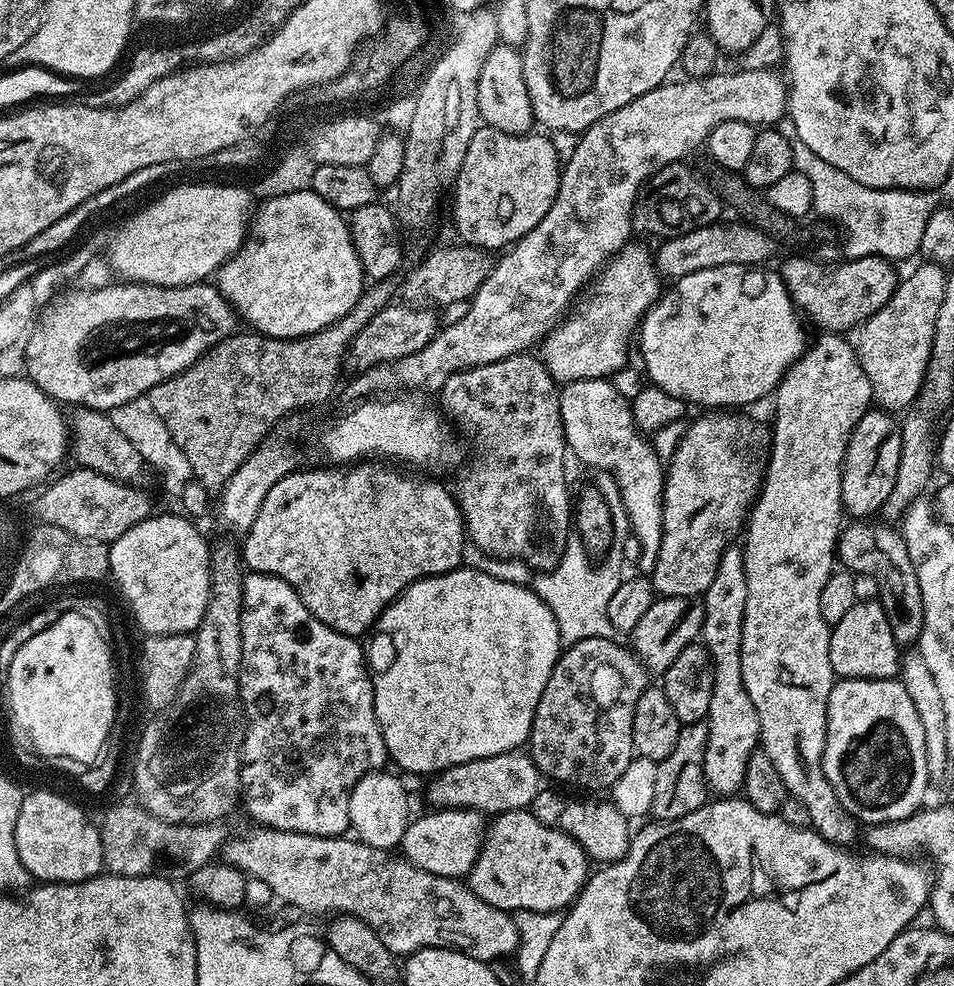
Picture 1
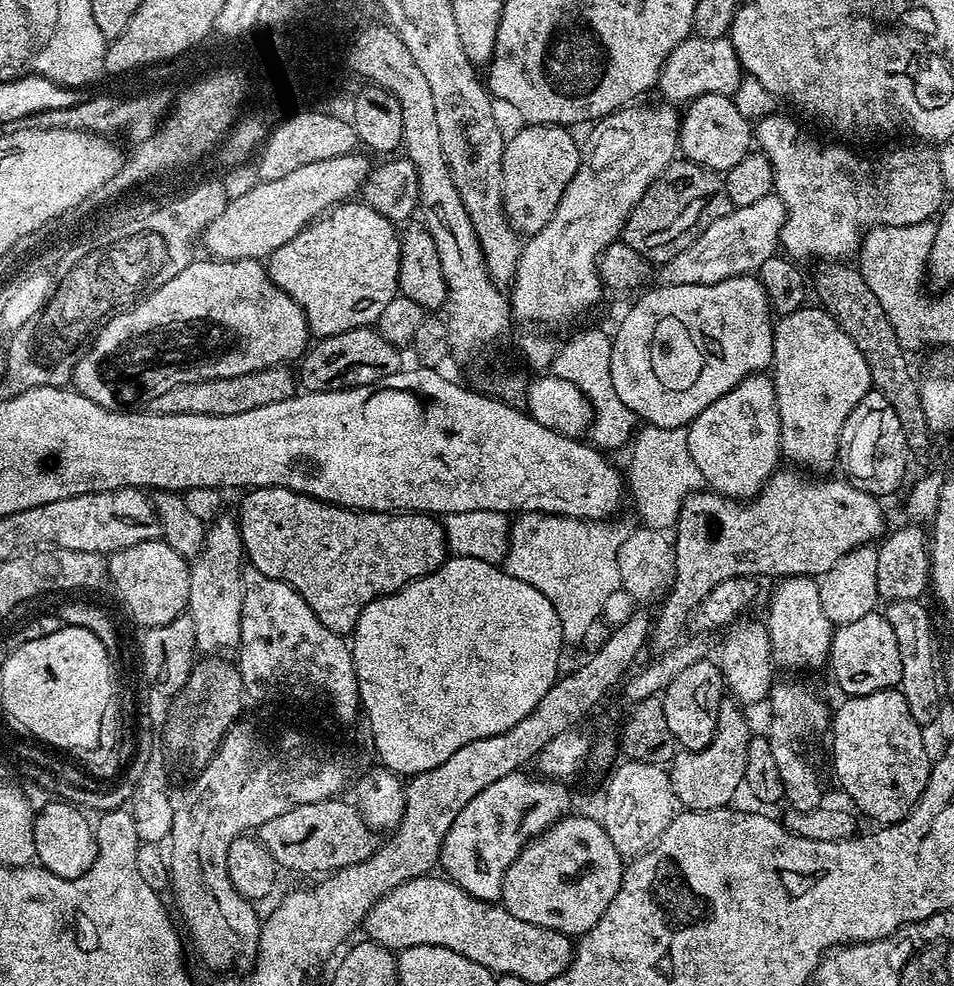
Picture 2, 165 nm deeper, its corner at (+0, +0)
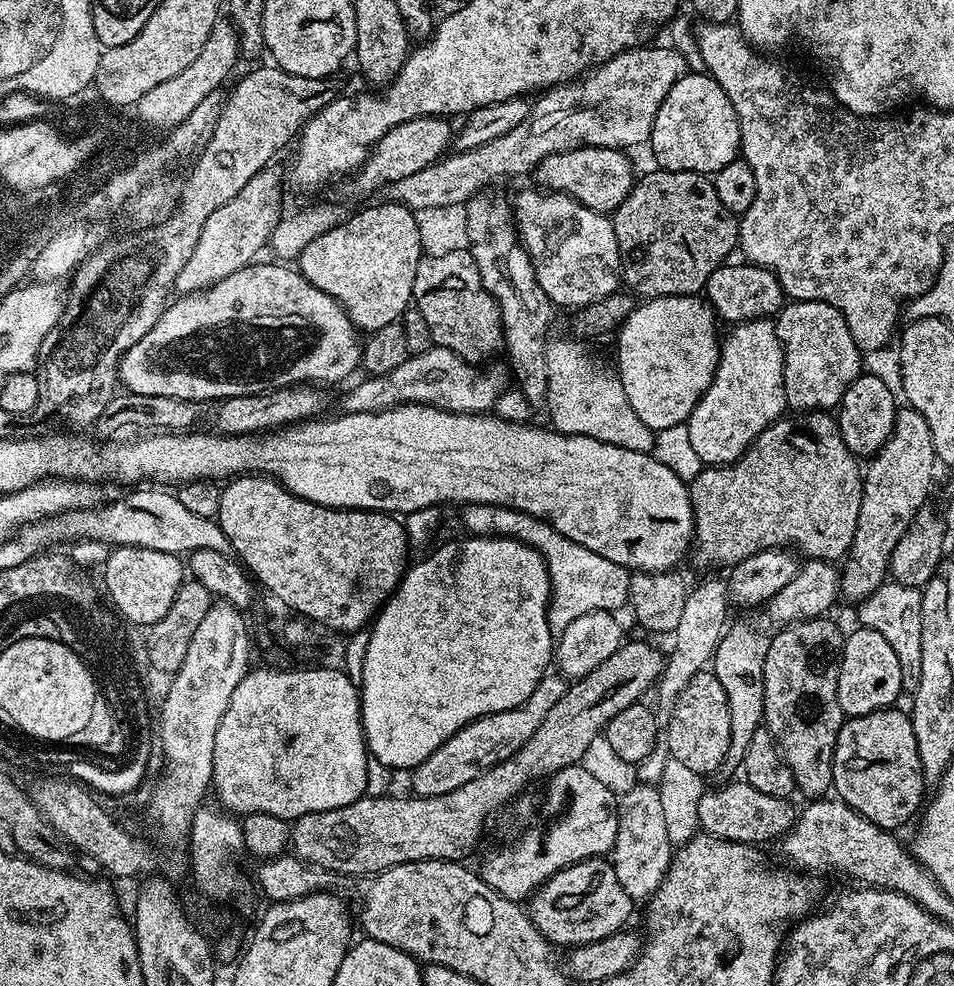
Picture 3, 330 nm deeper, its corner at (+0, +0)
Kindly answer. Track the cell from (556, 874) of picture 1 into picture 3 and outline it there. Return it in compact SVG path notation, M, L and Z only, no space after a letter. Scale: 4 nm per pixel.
M611 859L583 860L563 868L549 878L526 904L526 911L536 929L553 946L575 946L598 942L610 934L621 931L632 916L634 901L618 882Z

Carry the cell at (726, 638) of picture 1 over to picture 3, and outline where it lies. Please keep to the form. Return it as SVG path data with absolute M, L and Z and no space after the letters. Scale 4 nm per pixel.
M771 319L746 320L735 325L731 331L729 336L723 337L714 378L686 421L689 446L704 466L733 464L753 444L758 434L781 419L788 408L784 389L784 346L776 336L775 323Z

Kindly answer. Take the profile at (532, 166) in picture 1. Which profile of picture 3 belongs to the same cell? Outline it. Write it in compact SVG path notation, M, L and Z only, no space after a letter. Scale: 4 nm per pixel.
M580 148L554 153L537 165L534 178L541 189L564 192L595 212L611 214L632 190L634 175L629 153L619 148Z

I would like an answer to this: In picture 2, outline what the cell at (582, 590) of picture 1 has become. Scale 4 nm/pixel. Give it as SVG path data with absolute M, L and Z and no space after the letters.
M521 512L511 521L508 554L503 560L503 567L514 578L534 586L534 590L542 590L542 594L550 598L550 606L558 610L558 622L562 622L565 645L582 644L589 625L601 619L606 598L620 588L618 550L626 532L610 523L575 520L572 516L554 516L551 512Z

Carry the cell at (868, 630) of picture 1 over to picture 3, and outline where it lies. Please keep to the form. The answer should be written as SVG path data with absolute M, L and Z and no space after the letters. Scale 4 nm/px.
M856 626L852 633L849 631L844 638L838 674L838 706L842 706L845 717L865 716L893 707L903 692L902 666L898 666L898 654L894 654L890 642L878 630Z

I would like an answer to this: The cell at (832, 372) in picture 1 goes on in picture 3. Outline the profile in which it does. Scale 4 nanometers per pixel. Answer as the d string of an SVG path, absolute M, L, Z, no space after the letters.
M821 300L785 303L774 320L776 336L784 346L784 389L788 408L797 413L832 410L846 390L862 375L860 347L854 342L844 315Z

